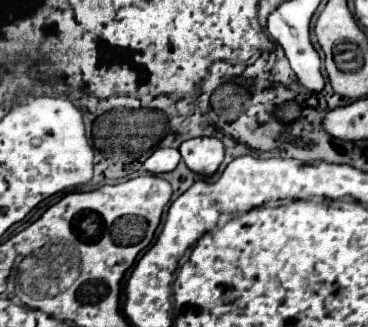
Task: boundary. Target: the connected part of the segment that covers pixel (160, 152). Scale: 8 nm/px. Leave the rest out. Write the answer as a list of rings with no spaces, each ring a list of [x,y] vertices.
[[[157,149],[145,163],[143,169],[151,175],[159,175],[159,173],[169,173],[177,167],[177,163],[181,161],[181,153],[177,149]]]

